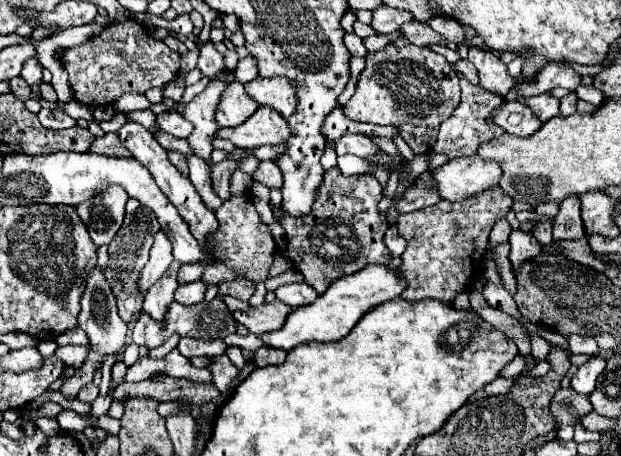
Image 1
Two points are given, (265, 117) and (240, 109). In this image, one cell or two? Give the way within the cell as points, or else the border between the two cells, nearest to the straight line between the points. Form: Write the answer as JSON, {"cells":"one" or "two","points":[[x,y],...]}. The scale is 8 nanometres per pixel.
{"cells":"two","points":[[219,128],[227,129],[243,125],[259,109],[260,105]]}

